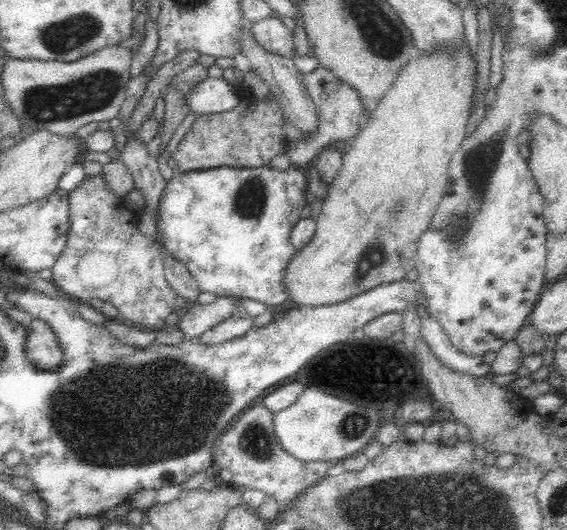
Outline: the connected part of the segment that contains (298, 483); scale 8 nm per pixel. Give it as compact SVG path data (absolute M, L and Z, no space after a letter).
M262 404L254 405L246 412L242 411L240 418L232 422L215 441L212 459L221 468L232 472L230 482L235 487L265 492L270 497L275 497L280 508L289 508L295 502L294 498L302 494L302 490L326 478L330 461L304 462L290 455L280 445L272 420L274 413Z

